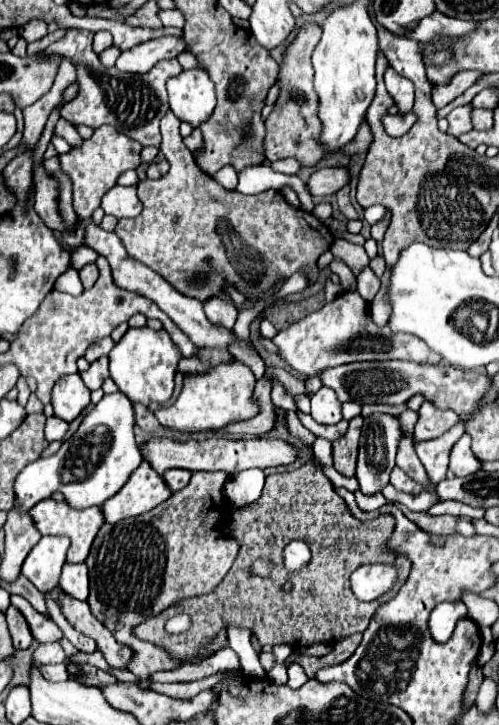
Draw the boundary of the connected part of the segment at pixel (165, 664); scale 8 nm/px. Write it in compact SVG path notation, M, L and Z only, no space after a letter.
M198 471L184 489L172 493L152 511L124 519L116 525L102 525L92 543L86 559L90 571L90 611L114 635L114 639L128 649L134 649L134 661L126 665L126 669L140 675L142 687L150 685L150 673L200 663L228 647L227 631L222 629L205 651L196 653L190 660L180 661L166 655L162 647L159 651L148 651L152 645L143 644L132 633L136 623L142 623L150 615L158 615L182 598L212 591L232 567L240 545L224 533L232 513L232 505L228 505L222 491L226 479L226 473Z

